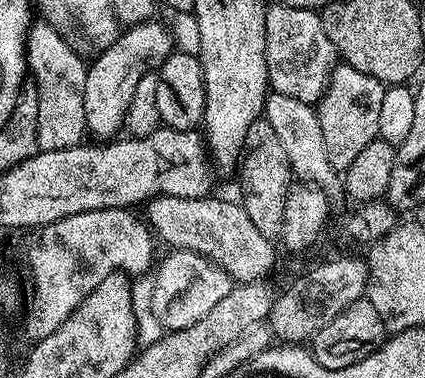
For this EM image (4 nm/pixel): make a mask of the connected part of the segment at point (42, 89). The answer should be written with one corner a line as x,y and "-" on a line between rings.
36,21
27,31
27,69
30,81
37,92
37,140
40,150
73,148
84,141
87,134
85,124
85,76
88,63
79,59
79,54
66,42
64,35
48,22

